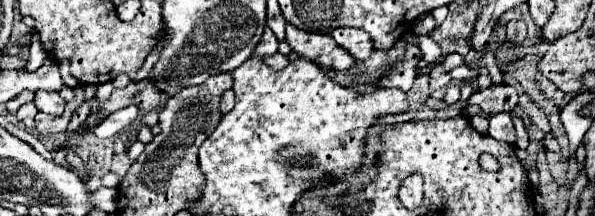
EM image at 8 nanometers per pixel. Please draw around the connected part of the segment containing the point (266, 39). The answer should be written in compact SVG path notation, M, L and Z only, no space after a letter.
M266 27L262 39L258 41L258 45L256 45L256 49L252 51L250 57L260 57L260 59L264 59L264 57L268 57L268 55L274 55L276 51L278 51L278 39L276 39L276 35L272 35L272 31L268 31L268 27Z

